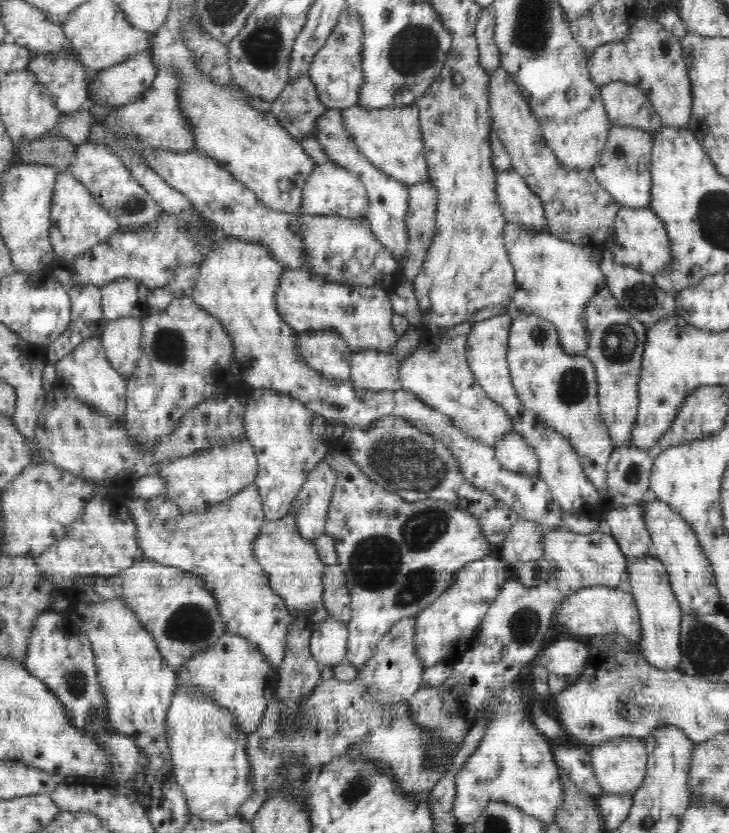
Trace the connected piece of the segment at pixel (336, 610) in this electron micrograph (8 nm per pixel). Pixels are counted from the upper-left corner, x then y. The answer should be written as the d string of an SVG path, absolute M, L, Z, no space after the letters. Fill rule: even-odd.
M327 565L324 574L326 576L325 588L322 592L324 607L330 617L347 623L352 618L352 609L350 609L351 600L344 571L337 565Z

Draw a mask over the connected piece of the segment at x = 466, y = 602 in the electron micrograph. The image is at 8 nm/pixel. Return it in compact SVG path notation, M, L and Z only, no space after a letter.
M488 556L464 566L456 574L456 580L422 612L416 615L414 646L424 670L438 662L454 665L470 648L479 632L479 624L504 582L508 580L507 565L500 557Z

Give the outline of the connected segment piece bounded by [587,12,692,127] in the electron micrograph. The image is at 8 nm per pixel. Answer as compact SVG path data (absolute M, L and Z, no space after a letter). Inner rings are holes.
M640 12L639 20L632 26L630 34L618 42L602 44L594 48L588 58L588 74L591 82L598 88L614 81L628 82L640 87L647 94L648 100L660 115L661 122L666 126L686 127L692 112L692 87L688 76L688 67L683 57L681 39L666 30L658 20L644 18Z

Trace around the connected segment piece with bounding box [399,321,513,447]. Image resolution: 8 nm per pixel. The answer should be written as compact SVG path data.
M466 321L435 335L423 330L416 349L408 358L400 360L399 378L401 389L410 390L421 402L448 416L452 425L463 434L493 447L500 438L513 431L513 425L506 409L493 402L476 383L467 364L467 336L472 325Z

